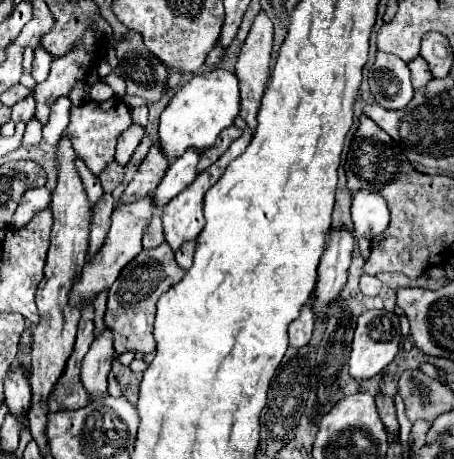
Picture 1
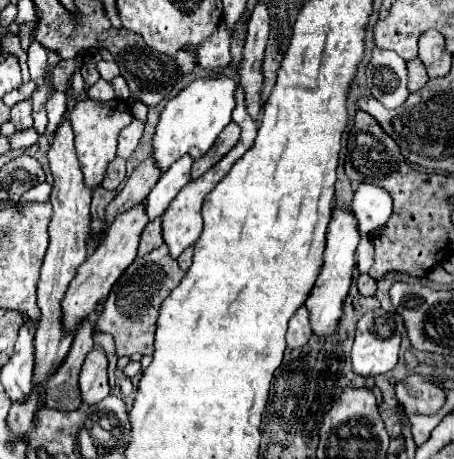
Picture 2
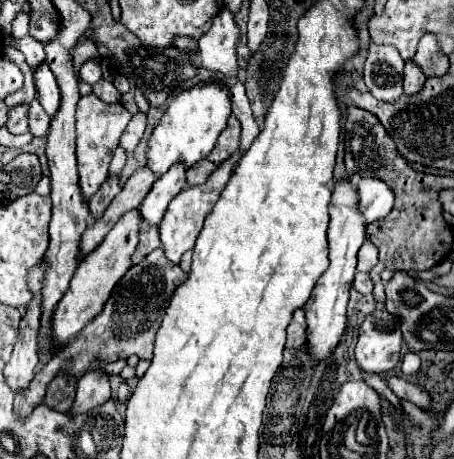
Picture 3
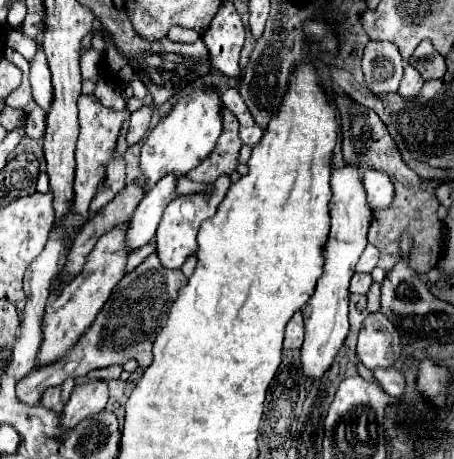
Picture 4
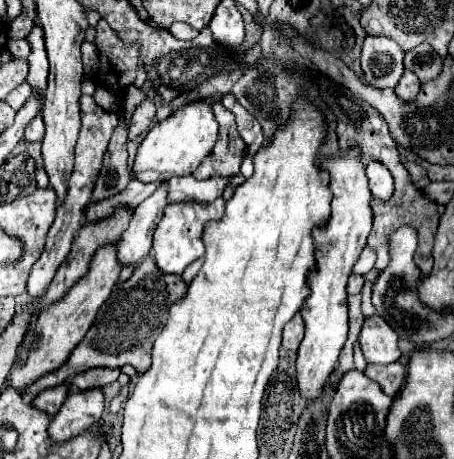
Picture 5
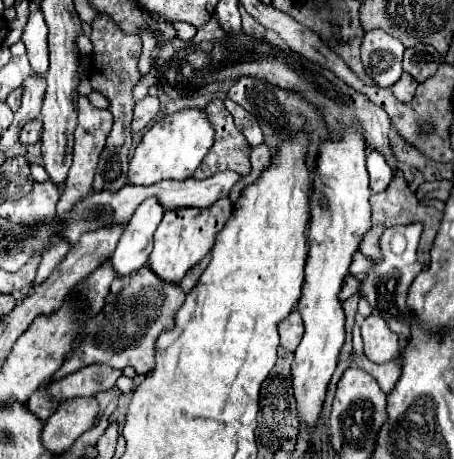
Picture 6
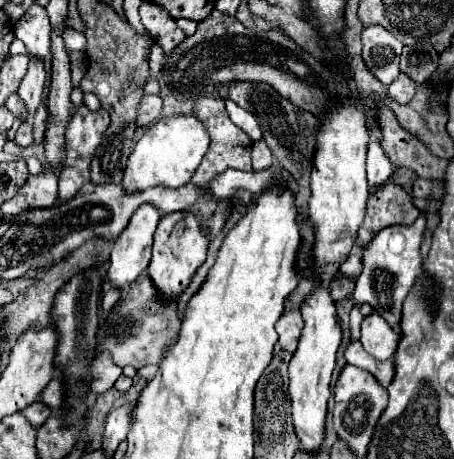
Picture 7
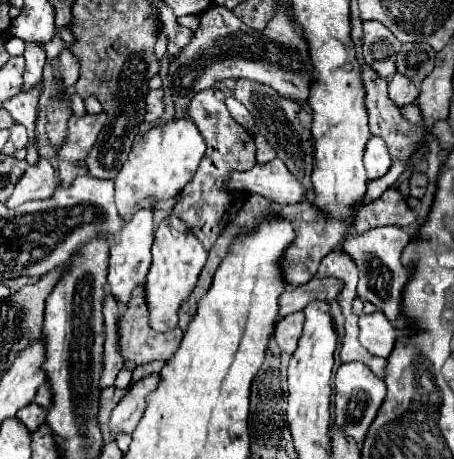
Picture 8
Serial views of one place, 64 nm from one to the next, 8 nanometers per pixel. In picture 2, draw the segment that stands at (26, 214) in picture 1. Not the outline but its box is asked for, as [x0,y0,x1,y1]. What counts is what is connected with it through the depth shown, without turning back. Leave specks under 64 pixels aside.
[20,182,52,204]

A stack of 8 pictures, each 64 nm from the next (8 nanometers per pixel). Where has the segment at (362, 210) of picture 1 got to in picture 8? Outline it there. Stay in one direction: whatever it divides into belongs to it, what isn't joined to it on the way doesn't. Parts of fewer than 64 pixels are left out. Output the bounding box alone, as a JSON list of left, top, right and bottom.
[364,136,392,180]

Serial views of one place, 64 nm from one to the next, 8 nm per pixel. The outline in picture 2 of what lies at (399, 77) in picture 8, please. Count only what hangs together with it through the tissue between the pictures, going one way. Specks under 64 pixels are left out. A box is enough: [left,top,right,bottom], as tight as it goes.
[408,58,428,92]

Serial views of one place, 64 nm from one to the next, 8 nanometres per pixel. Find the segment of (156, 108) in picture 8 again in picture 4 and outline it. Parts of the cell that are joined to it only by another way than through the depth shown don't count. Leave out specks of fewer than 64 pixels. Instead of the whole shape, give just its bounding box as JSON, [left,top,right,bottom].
[126,106,152,146]

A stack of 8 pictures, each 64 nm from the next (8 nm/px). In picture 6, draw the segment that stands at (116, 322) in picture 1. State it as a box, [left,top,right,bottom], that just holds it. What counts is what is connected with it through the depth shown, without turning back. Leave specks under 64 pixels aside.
[52,264,186,382]

